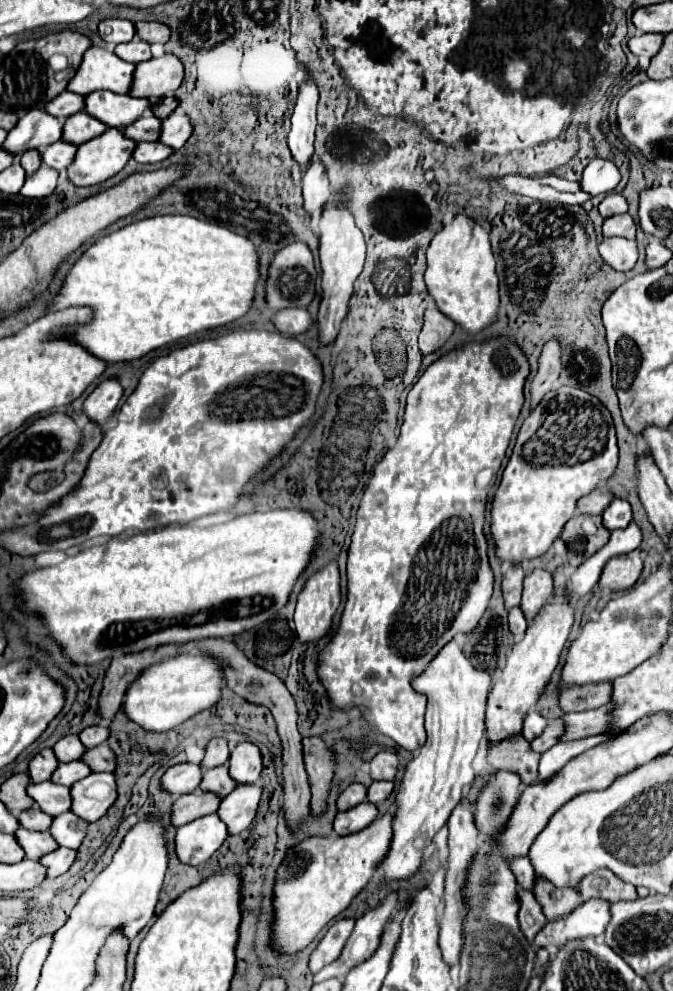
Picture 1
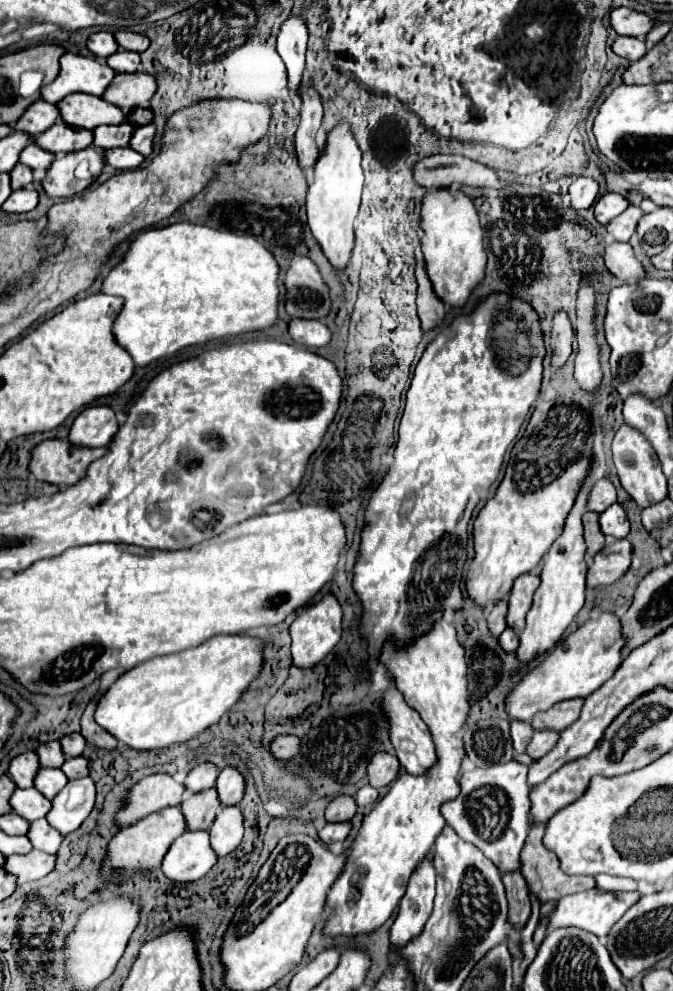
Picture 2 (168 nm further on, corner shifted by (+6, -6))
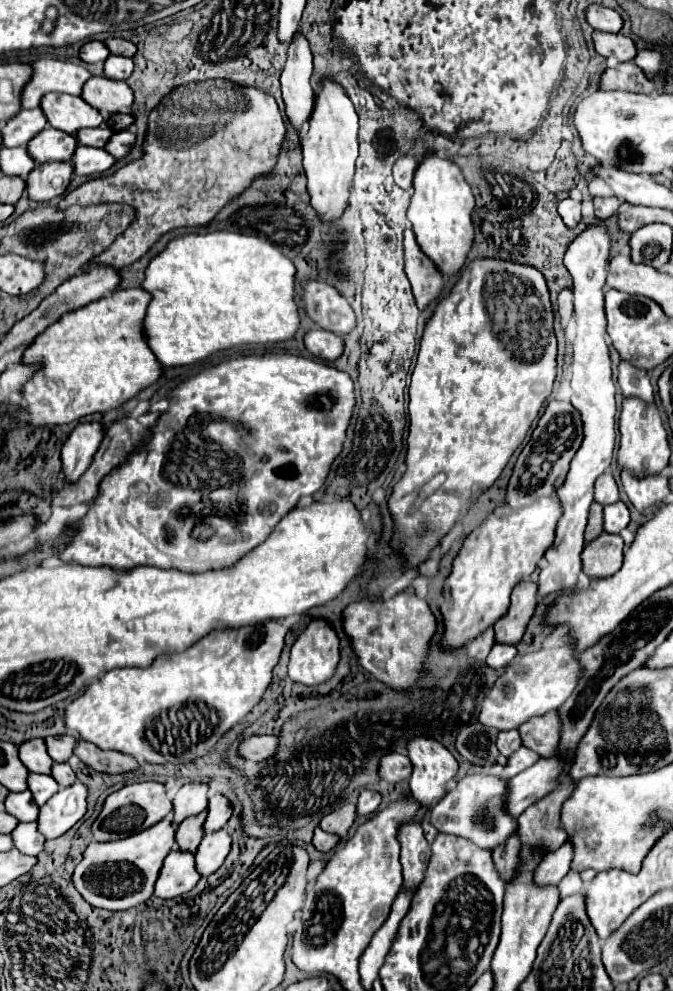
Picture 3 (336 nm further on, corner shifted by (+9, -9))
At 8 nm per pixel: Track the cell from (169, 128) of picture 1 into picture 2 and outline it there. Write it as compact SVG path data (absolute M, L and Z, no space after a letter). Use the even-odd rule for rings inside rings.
M153 124L137 126L133 130L133 140L129 140L129 148L133 148L135 152L139 152L143 156L149 156L151 146L153 146L153 136L155 136L155 126Z

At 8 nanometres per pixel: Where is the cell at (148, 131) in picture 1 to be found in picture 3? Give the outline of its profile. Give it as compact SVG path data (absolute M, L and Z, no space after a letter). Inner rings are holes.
M94 127L94 129L82 129L76 133L78 143L88 145L88 147L104 147L108 139L112 137L110 127Z

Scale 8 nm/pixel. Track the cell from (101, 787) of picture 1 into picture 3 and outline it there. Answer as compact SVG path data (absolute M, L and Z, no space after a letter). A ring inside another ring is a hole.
M76 781L74 785L60 789L48 803L40 807L38 829L46 839L56 839L64 835L72 825L76 825L86 813L88 789Z

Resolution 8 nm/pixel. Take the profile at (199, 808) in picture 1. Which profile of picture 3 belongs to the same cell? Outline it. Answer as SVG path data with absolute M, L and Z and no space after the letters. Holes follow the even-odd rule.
M172 813L152 827L138 831L130 837L106 843L90 843L84 851L82 861L76 865L72 881L78 893L94 907L122 911L136 903L144 903L154 893L154 883L162 867L164 857L172 851L176 843L176 827L172 823Z

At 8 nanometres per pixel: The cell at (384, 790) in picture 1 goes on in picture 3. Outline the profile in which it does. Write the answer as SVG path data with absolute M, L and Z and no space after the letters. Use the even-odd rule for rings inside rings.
M364 789L360 793L360 797L358 797L356 809L358 809L358 815L370 815L370 813L374 813L378 809L378 805L380 805L380 793Z

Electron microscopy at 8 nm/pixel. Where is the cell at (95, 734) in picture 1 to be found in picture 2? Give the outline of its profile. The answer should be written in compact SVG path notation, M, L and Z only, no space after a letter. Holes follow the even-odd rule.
M67 734L67 736L63 736L59 740L59 744L61 744L61 750L63 750L63 754L67 758L81 756L83 750L85 750L85 746L87 746L87 742L85 742L85 738L81 734Z

